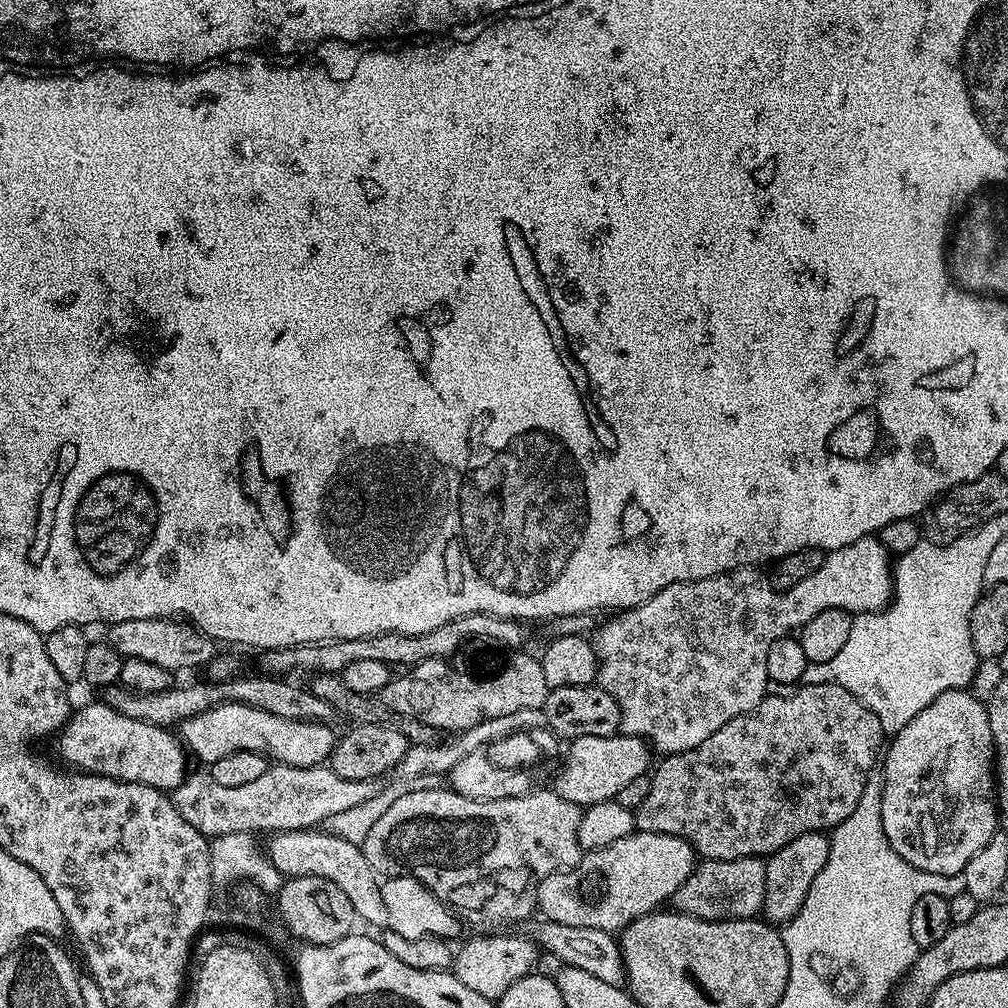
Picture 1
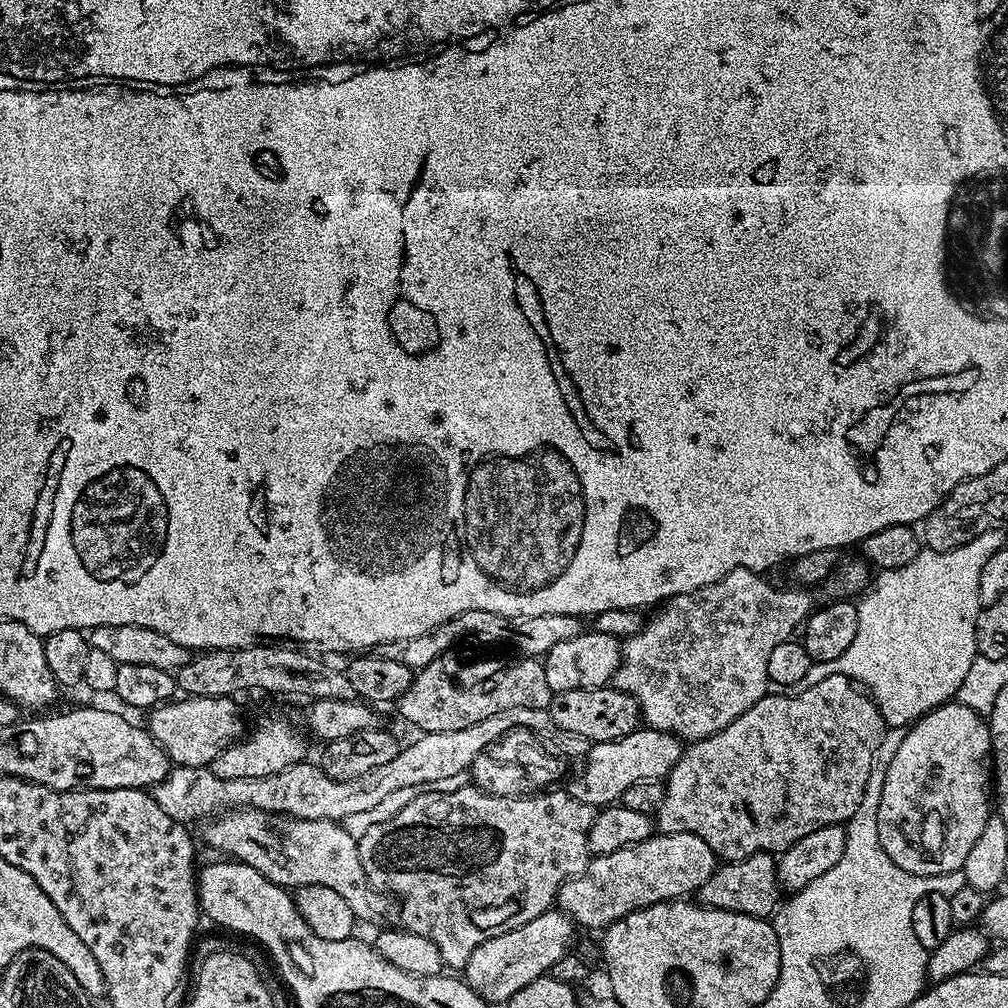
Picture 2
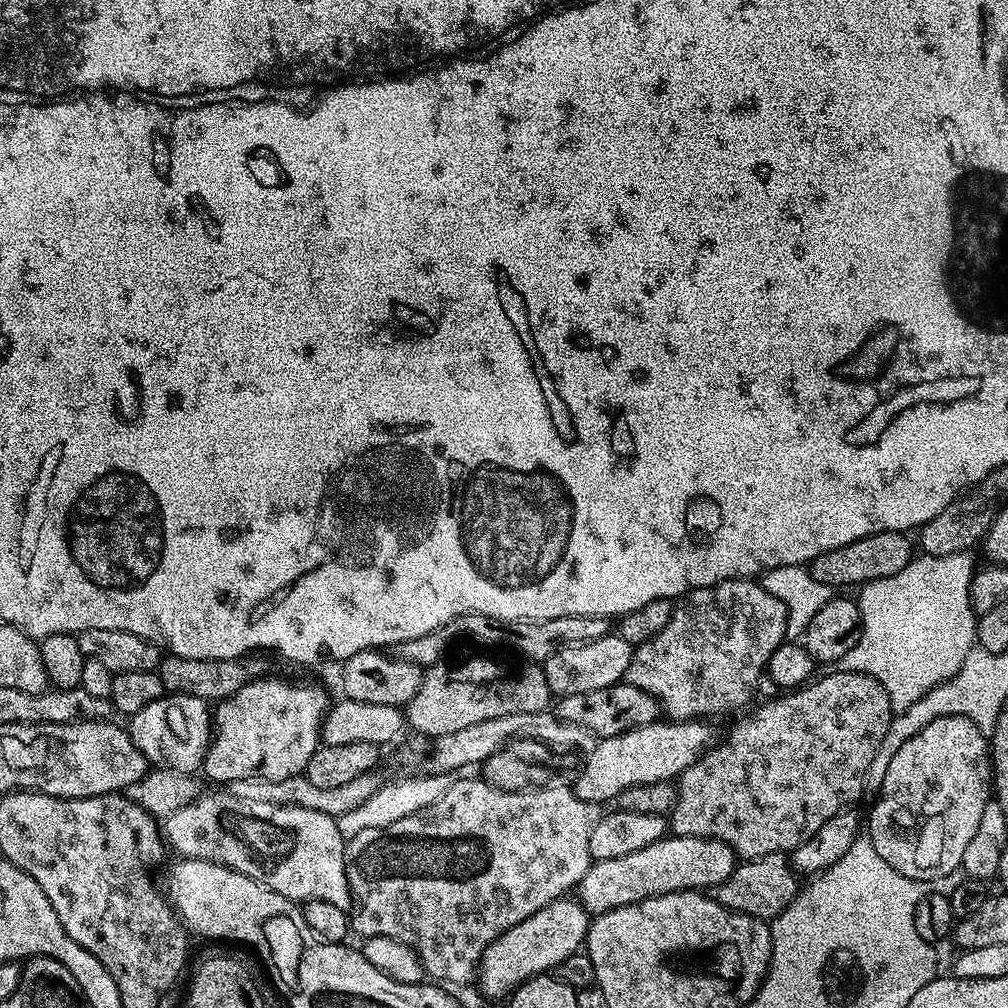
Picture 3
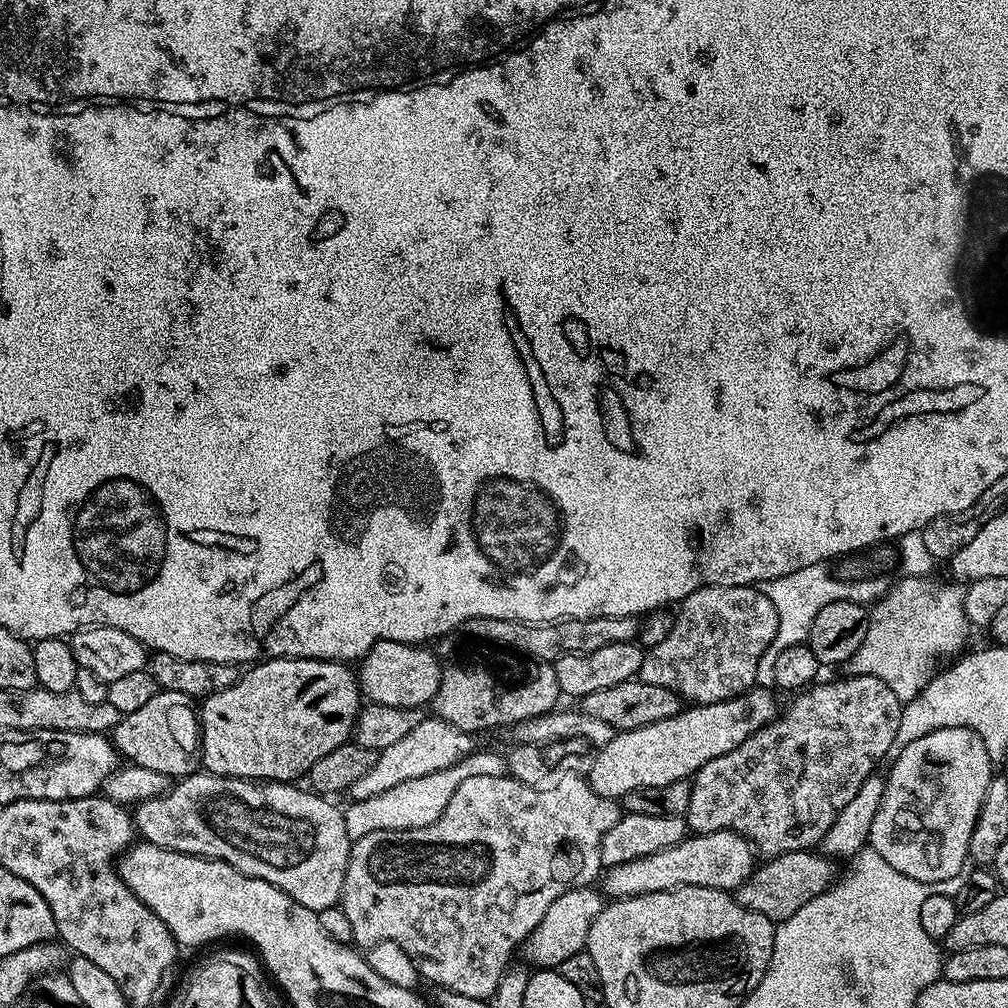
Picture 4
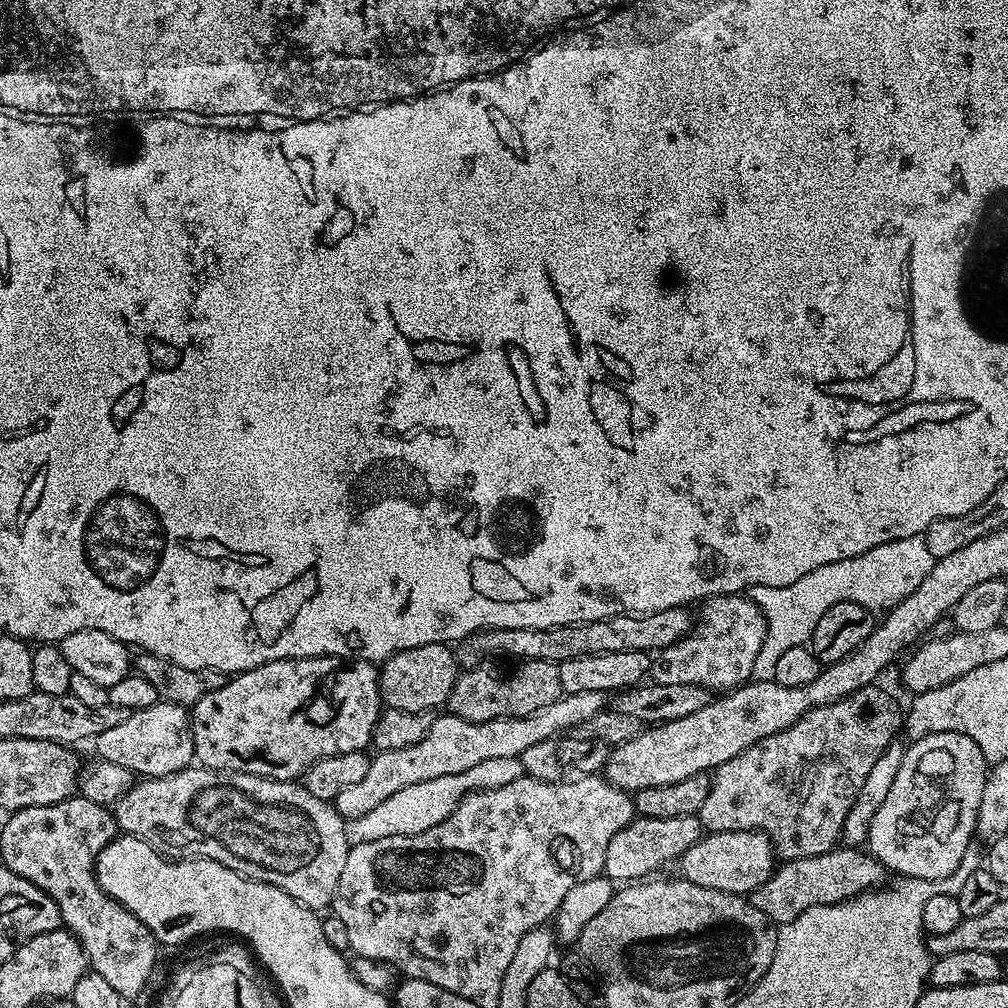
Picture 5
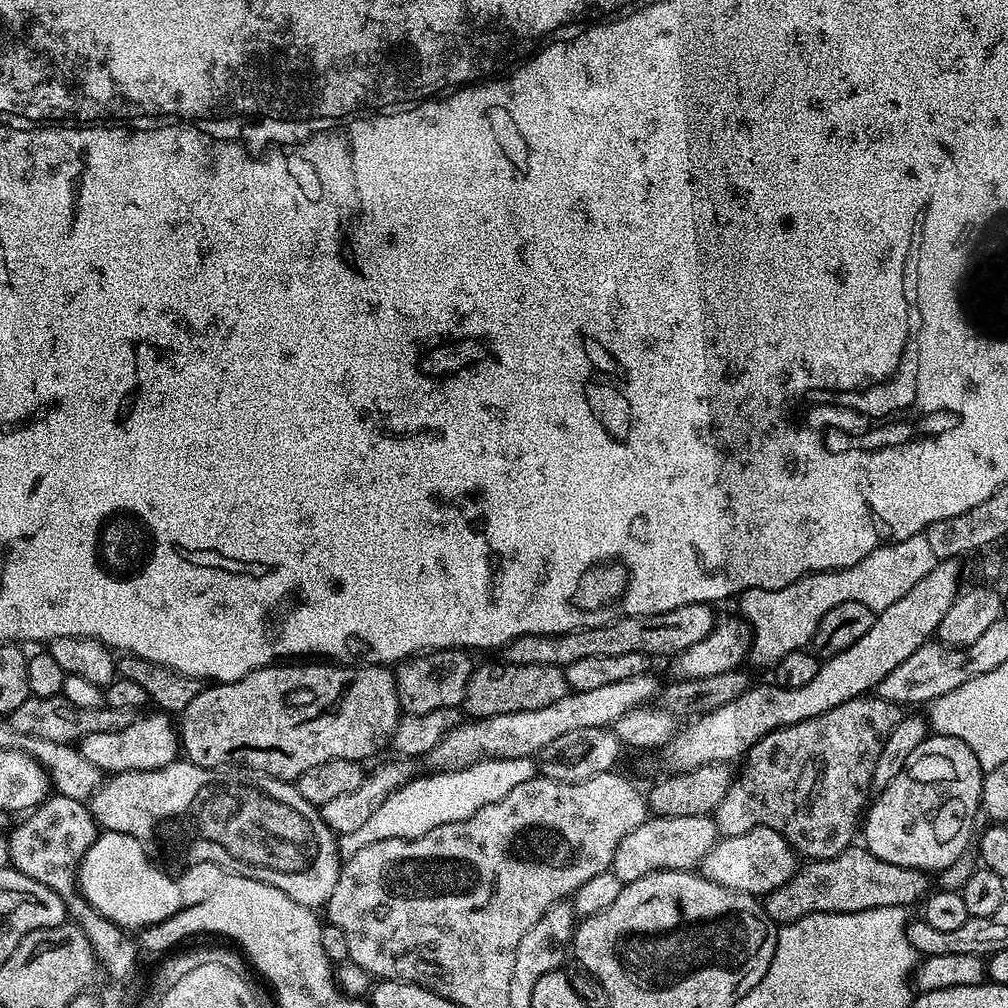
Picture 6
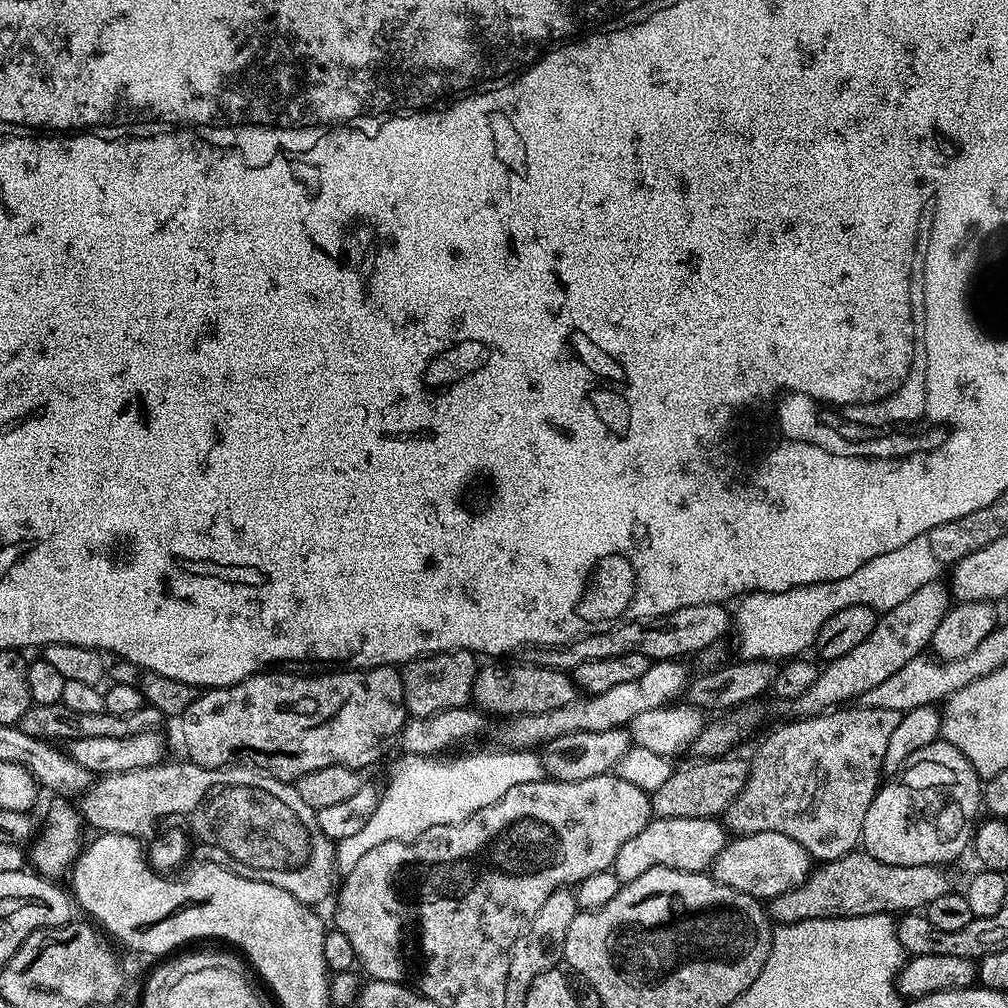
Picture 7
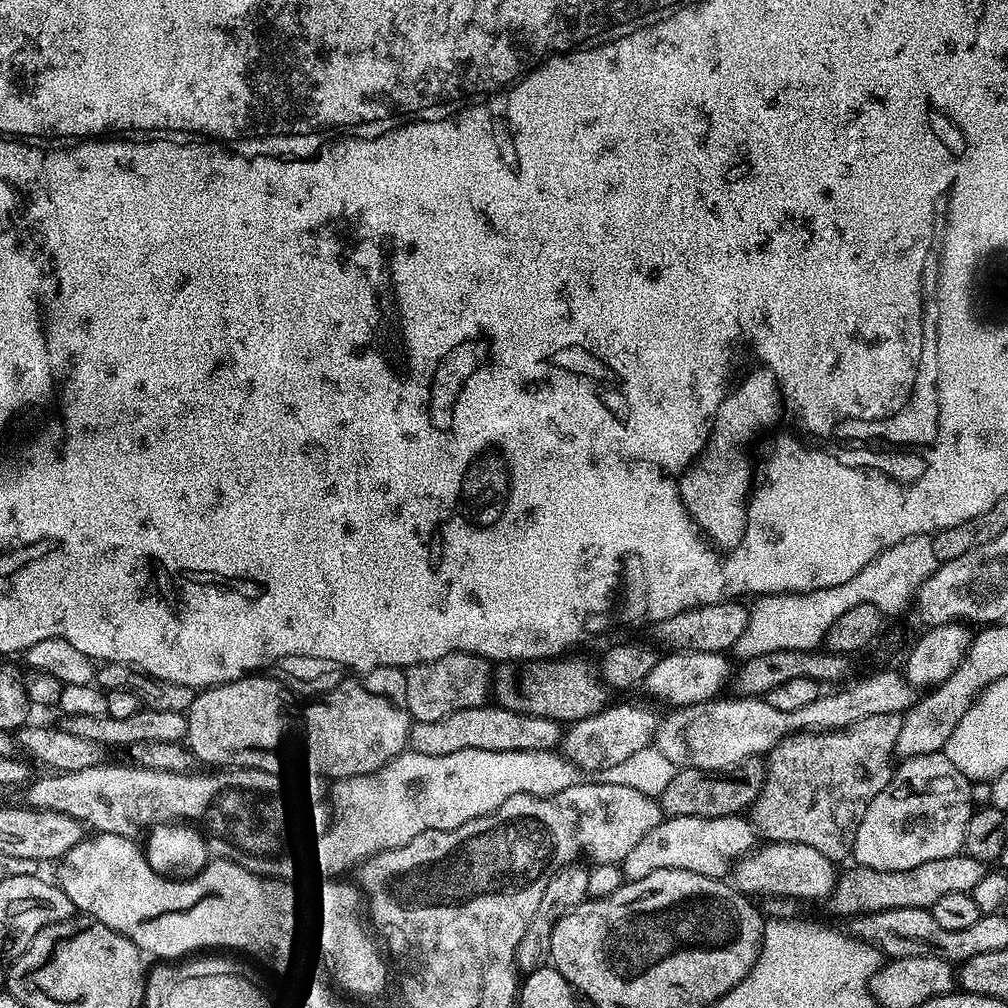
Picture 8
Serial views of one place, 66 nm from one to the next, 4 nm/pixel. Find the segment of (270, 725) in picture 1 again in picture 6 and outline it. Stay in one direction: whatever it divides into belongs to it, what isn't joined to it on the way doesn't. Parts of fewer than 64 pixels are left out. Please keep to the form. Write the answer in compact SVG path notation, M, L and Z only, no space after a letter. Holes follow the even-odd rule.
M168 714L156 716L141 715L126 730L110 730L106 734L90 734L79 741L78 747L82 758L94 762L98 770L105 774L117 772L145 772L158 770L167 764L175 764L182 752L177 725Z

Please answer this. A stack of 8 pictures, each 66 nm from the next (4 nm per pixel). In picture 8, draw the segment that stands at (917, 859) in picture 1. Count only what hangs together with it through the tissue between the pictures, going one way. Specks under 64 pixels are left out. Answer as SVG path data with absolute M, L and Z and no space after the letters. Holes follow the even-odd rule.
M922 752L903 761L893 771L886 790L866 806L866 818L858 826L852 847L855 863L874 870L910 870L922 862L934 862L934 858L957 855L974 811L972 788L943 752Z

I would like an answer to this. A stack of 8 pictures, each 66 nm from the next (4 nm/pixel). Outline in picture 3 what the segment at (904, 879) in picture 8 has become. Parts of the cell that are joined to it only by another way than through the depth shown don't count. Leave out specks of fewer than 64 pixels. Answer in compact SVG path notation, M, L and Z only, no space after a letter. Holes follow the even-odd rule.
M785 853L766 854L759 856L757 860L737 863L730 878L716 885L714 898L722 906L726 906L730 912L741 912L747 916L770 922L775 916L782 914L782 910L786 910L786 906L790 906L797 896L802 884L796 879L798 879L798 873Z

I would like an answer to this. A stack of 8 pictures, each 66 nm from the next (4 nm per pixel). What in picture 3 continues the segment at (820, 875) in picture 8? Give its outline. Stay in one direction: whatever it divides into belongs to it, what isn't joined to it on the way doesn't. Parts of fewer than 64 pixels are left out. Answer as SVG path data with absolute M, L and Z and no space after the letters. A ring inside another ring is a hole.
M669 834L664 839L654 842L654 846L646 846L642 850L634 850L634 854L626 854L626 858L610 858L609 860L598 860L593 862L588 867L588 872L583 876L578 885L578 901L581 906L591 914L593 917L601 916L604 912L614 910L618 906L630 906L634 902L642 902L646 898L654 898L655 896L661 896L662 894L670 894L671 892L690 892L693 890L712 890L716 885L726 882L726 878L730 878L730 874L735 870L738 863L738 857L732 848L726 842L721 840L707 840L701 836L677 836L675 834Z

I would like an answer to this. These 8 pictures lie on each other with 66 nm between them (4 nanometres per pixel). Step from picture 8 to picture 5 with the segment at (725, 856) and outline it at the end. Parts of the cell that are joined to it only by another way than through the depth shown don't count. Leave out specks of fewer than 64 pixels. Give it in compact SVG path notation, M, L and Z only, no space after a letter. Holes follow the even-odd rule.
M636 816L633 818L629 824L622 826L622 830L618 830L618 834L614 834L614 838L610 838L610 846L606 846L606 862L604 863L603 875L609 878L613 882L619 882L619 880L624 880L620 882L640 882L645 878L651 877L653 874L659 870L663 864L668 864L671 862L679 861L682 854L686 854L686 850L690 850L690 846L694 846L694 842L698 842L702 835L702 829L700 826L700 821L696 816L683 816L682 818L646 818L645 816Z

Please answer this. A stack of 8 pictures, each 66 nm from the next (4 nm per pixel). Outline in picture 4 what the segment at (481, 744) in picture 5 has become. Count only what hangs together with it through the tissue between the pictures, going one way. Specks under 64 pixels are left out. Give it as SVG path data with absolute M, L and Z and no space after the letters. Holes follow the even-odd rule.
M440 717L422 718L418 726L414 726L414 729L401 741L394 742L393 745L379 751L374 766L348 789L352 795L351 799L356 802L365 800L373 797L374 794L385 793L386 790L393 789L401 782L409 781L412 778L426 777L427 774L449 768L472 754L476 746L473 740L475 739L471 733L459 731Z

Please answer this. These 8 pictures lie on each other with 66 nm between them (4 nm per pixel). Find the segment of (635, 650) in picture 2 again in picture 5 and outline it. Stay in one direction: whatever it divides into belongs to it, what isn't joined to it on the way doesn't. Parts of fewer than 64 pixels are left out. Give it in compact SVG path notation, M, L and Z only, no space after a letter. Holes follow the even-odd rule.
M744 594L709 596L699 608L688 633L668 648L659 649L652 662L651 679L657 684L700 686L713 694L747 684L752 679L754 658L758 658L766 638L762 610Z

